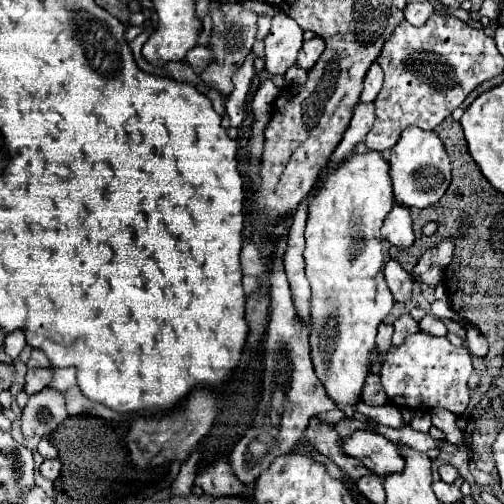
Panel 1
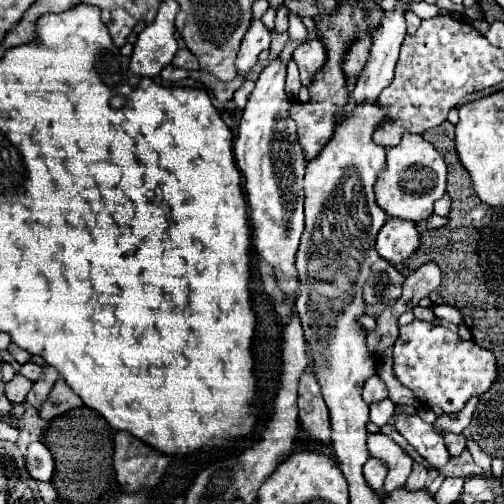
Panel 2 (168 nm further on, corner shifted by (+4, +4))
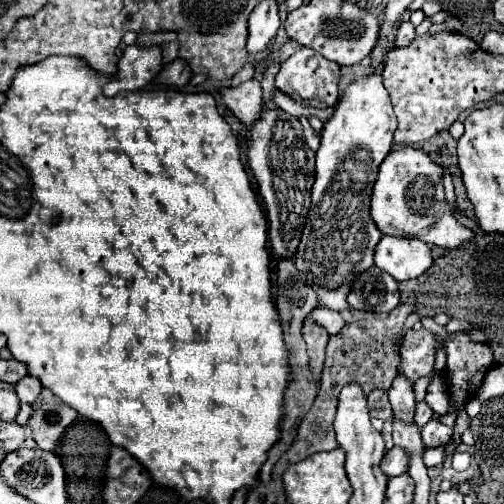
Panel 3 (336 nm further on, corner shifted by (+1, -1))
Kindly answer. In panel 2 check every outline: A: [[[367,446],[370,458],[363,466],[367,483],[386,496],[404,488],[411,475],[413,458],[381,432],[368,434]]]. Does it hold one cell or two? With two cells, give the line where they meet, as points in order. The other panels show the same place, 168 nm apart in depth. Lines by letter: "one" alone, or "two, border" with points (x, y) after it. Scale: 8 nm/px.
A: two, border (370, 457), (378, 457), (387, 466), (382, 490)

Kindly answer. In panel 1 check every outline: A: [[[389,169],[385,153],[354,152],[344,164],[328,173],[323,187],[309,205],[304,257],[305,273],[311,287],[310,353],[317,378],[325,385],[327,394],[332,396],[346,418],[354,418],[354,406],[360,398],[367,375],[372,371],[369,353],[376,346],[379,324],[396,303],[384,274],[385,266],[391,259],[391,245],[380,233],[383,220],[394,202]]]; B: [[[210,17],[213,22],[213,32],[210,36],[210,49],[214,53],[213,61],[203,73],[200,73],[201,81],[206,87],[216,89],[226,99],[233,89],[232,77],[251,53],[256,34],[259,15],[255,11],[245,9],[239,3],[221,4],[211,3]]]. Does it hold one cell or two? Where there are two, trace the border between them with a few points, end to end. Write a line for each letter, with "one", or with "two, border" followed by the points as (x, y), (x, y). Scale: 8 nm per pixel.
A: one
B: one

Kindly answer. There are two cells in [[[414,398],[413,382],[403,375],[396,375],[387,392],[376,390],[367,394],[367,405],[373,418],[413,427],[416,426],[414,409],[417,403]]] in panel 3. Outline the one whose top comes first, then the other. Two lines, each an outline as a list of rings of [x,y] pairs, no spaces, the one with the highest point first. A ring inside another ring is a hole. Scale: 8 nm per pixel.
[[[396,375],[387,393],[393,410],[391,422],[401,422],[410,427],[416,426],[414,409],[417,402],[414,400],[413,382],[408,381],[403,375]]]
[[[376,390],[372,391],[371,394],[367,394],[367,405],[371,417],[384,420],[387,423],[391,422],[393,410],[387,392]]]

